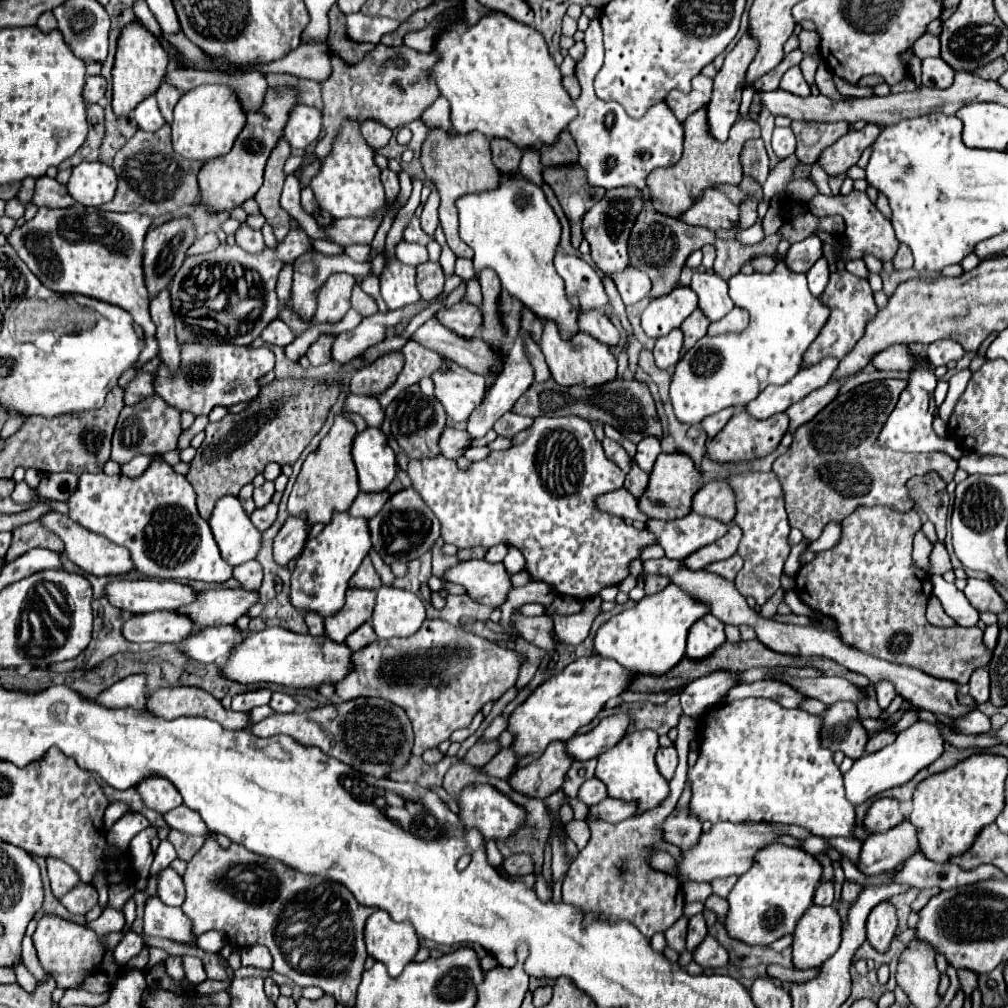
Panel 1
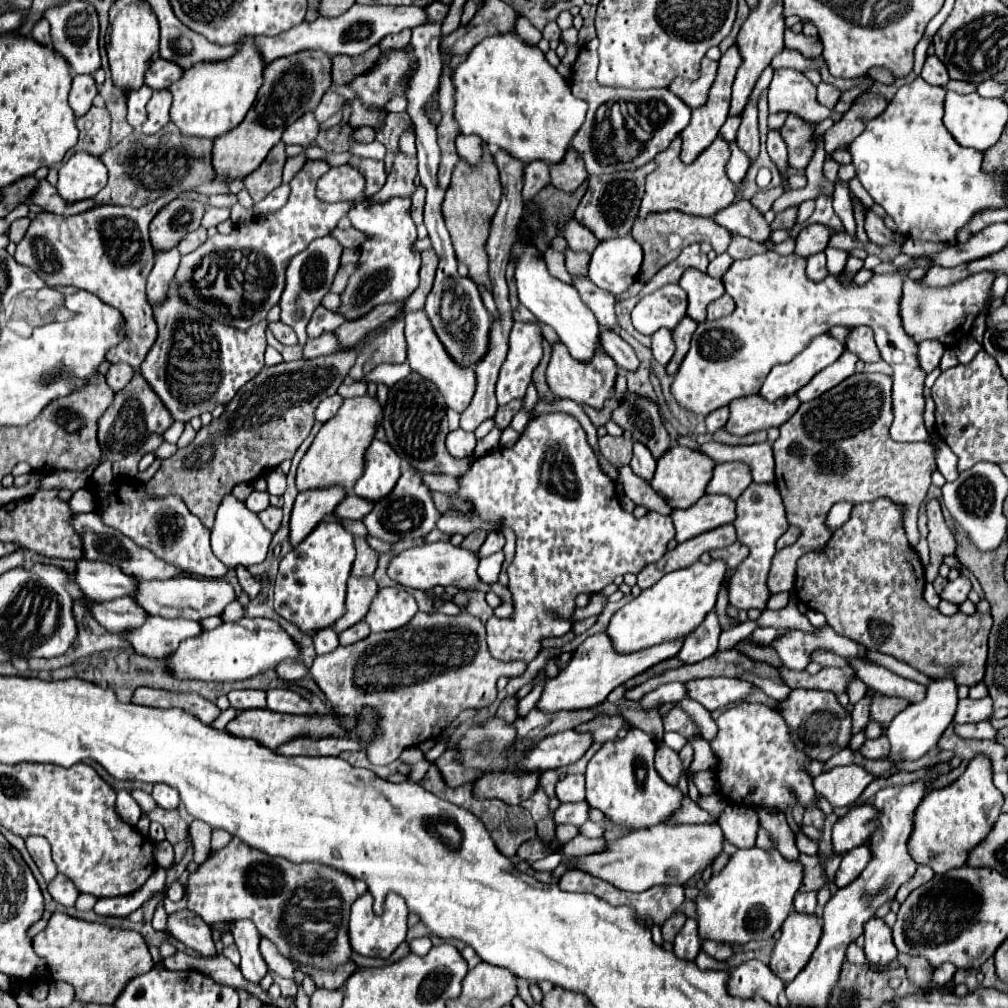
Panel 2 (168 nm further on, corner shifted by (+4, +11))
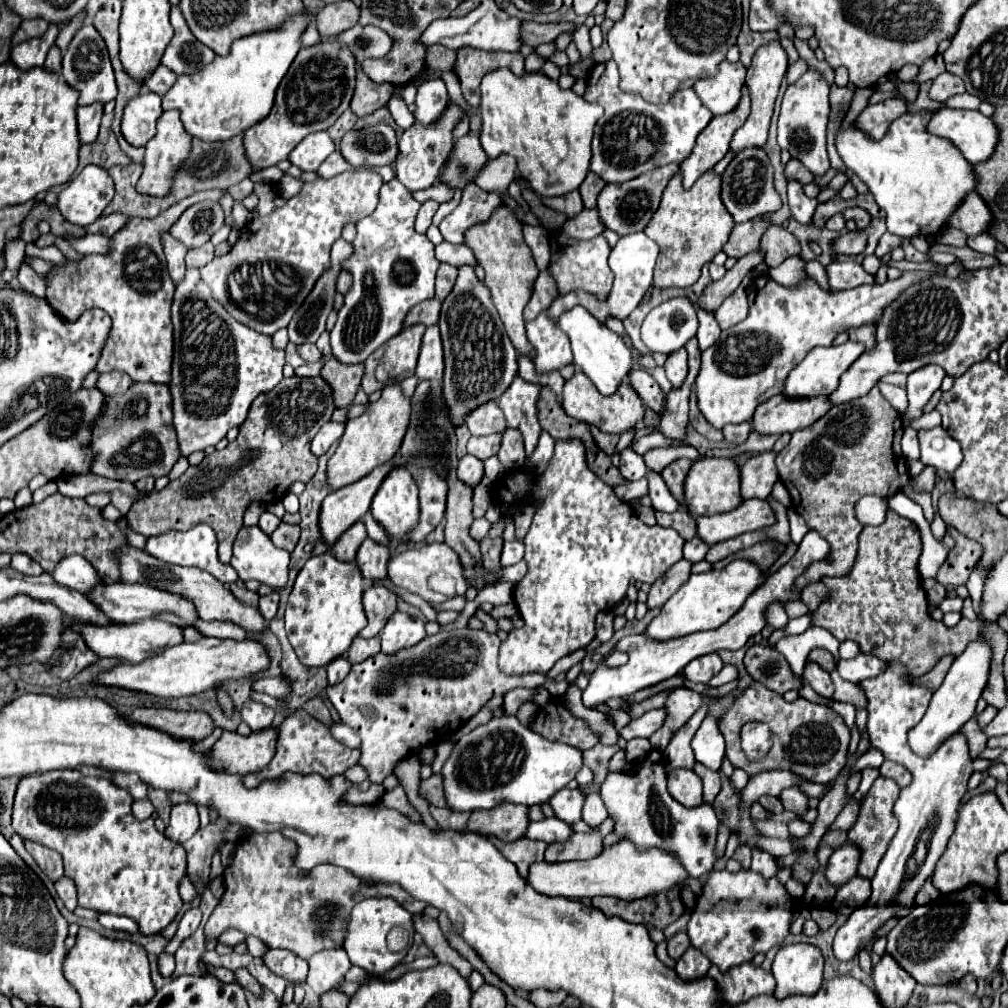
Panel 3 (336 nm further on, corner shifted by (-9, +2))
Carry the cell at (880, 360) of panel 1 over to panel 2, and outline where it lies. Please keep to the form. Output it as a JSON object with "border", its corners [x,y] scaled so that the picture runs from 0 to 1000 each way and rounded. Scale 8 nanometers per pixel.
{"border":[[[851,323],[845,327],[845,331],[841,333],[839,345],[843,349],[847,349],[855,359],[871,359],[873,357],[873,349],[867,339],[867,329],[859,323]]]}

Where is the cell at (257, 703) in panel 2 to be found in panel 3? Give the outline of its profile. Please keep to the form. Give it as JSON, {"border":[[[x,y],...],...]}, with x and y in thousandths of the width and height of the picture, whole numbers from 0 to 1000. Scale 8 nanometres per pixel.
{"border":[[[243,695],[239,703],[239,713],[249,721],[249,725],[259,725],[265,723],[271,717],[271,703],[253,695]]]}

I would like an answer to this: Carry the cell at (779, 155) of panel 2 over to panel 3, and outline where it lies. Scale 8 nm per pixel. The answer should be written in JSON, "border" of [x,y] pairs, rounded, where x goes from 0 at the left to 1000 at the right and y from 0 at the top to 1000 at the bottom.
{"border":[[[783,180],[781,191],[783,191],[783,205],[785,205],[787,217],[791,217],[797,223],[805,223],[807,211],[809,211],[809,205],[813,203],[813,199],[799,195],[797,184],[791,180]]]}

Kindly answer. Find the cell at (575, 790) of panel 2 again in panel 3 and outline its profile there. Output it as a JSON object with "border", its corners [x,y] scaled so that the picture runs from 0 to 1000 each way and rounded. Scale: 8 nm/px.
{"border":[[[499,709],[475,719],[449,739],[449,745],[438,763],[439,787],[447,805],[487,803],[497,797],[525,801],[545,795],[553,813],[570,816],[576,813],[580,787],[559,781],[570,773],[570,767],[576,763],[576,759],[578,749],[574,743],[561,737],[543,735],[541,731],[517,719],[513,711]]]}

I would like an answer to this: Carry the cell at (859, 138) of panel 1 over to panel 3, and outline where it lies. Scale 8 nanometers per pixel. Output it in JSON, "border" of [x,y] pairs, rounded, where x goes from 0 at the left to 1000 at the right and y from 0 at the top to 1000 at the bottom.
{"border":[[[894,96],[880,98],[870,104],[860,104],[856,108],[856,112],[850,116],[850,128],[858,130],[866,138],[872,138],[880,132],[884,120],[888,120],[896,112],[900,112],[900,108],[898,108],[898,100]]]}

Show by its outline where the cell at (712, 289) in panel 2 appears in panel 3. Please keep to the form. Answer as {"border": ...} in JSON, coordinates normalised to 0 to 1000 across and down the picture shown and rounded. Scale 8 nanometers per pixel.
{"border":[[[691,307],[691,314],[693,314],[693,328],[691,328],[691,336],[693,336],[693,346],[699,348],[701,344],[705,344],[711,336],[713,336],[713,322],[709,318],[709,314],[697,307]]]}

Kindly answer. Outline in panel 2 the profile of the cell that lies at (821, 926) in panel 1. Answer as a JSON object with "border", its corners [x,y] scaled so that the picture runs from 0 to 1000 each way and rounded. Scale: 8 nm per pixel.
{"border":[[[786,903],[776,919],[776,929],[772,931],[764,950],[764,960],[770,968],[778,974],[788,972],[812,938],[812,929],[815,929],[815,913],[810,907]]]}

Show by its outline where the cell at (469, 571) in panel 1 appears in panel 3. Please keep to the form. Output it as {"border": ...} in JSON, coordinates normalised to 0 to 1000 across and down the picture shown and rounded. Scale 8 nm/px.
{"border":[[[420,539],[418,543],[404,545],[394,553],[388,553],[384,559],[384,572],[390,580],[414,588],[426,598],[439,598],[453,590],[461,590],[463,576],[459,574],[459,563],[455,561],[455,553],[443,539]]]}

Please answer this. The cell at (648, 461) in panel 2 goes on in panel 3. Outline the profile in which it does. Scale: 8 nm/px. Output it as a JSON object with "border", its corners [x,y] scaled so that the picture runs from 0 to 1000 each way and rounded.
{"border":[[[644,467],[642,471],[644,475],[644,493],[646,493],[646,501],[650,507],[658,507],[658,509],[668,509],[674,505],[674,499],[670,497],[670,493],[664,489],[660,477],[656,475],[654,469]]]}

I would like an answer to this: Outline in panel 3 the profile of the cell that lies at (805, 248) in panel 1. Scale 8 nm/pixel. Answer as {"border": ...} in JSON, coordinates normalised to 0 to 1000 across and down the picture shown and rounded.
{"border":[[[844,229],[826,241],[826,251],[852,253],[860,245],[860,229]]]}

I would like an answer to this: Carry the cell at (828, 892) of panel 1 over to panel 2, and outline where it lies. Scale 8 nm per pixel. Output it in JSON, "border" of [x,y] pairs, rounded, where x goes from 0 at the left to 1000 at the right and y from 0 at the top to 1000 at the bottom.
{"border":[[[792,885],[788,891],[788,903],[792,905],[808,905],[810,903],[812,885]]]}

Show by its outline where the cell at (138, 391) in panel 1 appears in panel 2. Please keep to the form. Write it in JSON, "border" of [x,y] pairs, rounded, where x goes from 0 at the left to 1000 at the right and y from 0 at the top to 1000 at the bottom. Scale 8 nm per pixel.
{"border":[[[111,361],[105,375],[107,375],[109,385],[113,385],[113,389],[117,389],[129,379],[131,373],[133,373],[133,365],[129,365],[127,361]]]}

